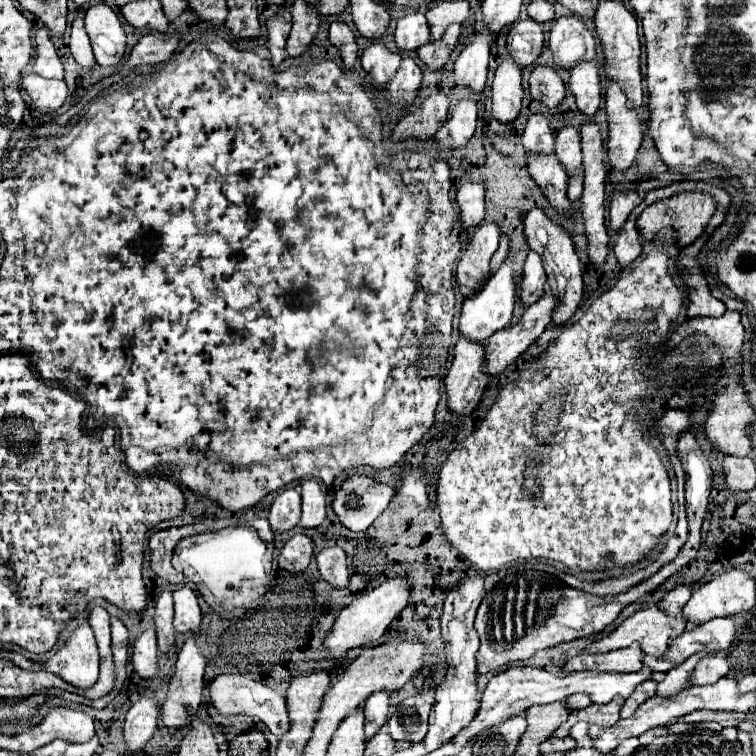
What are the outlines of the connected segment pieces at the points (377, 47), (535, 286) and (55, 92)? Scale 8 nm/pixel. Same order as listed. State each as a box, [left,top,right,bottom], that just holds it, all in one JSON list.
[[361,43,401,87],[521,251,545,305],[23,73,67,113]]

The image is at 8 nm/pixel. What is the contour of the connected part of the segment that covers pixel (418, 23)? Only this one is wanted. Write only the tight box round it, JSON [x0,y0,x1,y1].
[395,11,431,51]

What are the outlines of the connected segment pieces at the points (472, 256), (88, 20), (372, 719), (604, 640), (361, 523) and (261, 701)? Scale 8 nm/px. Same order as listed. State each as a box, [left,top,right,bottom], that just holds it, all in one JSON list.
[[457,221,499,297],[85,3,125,65],[365,689,391,739],[587,605,685,657],[333,469,393,531],[211,673,289,737]]

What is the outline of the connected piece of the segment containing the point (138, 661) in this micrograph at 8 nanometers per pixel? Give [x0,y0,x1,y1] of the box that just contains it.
[133,627,157,677]

